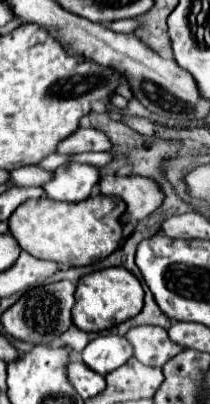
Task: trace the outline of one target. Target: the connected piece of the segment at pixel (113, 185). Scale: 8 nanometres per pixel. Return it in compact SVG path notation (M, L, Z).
M104 176L100 180L100 192L126 202L126 212L122 216L124 224L130 220L144 220L164 202L164 192L158 182L144 176Z

